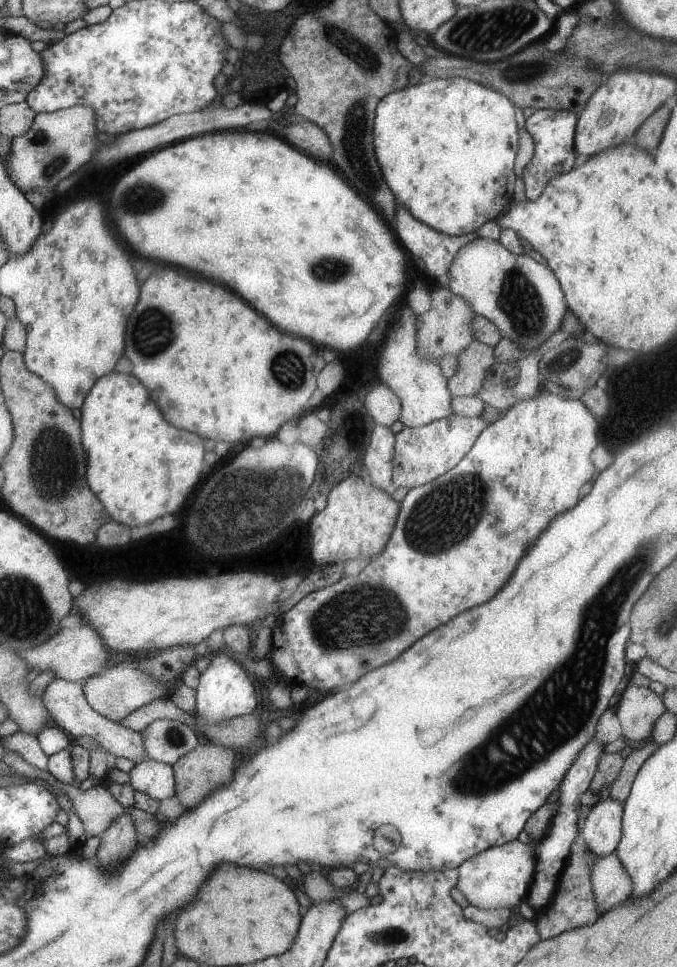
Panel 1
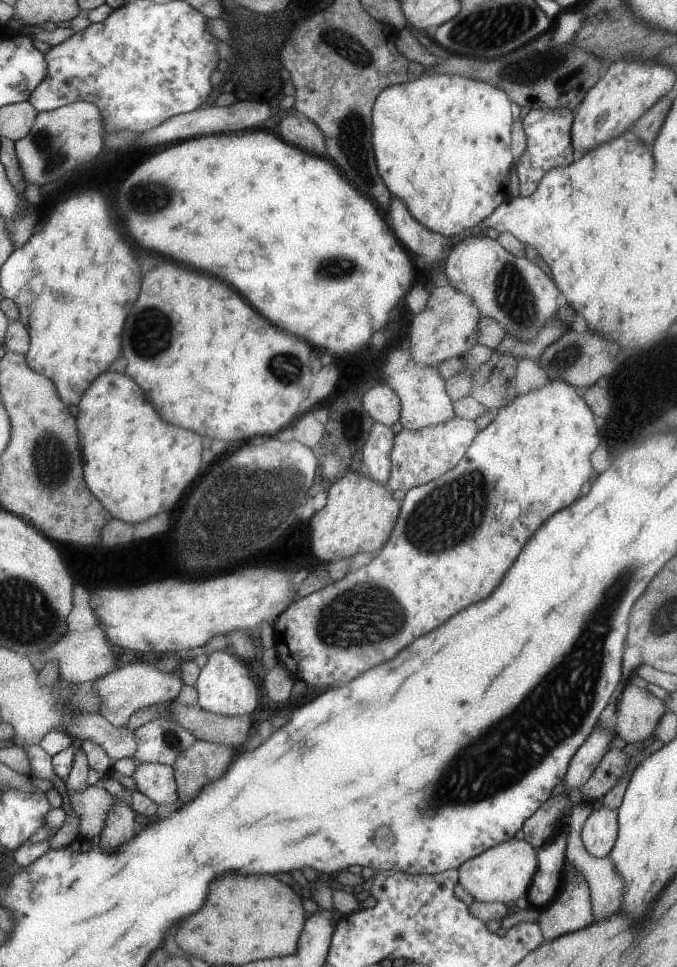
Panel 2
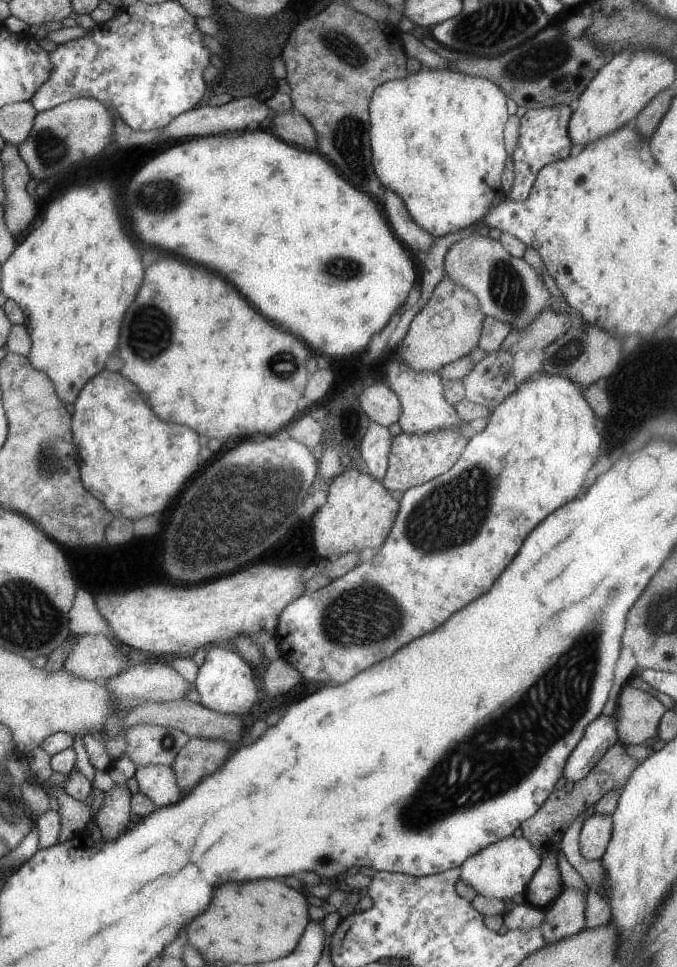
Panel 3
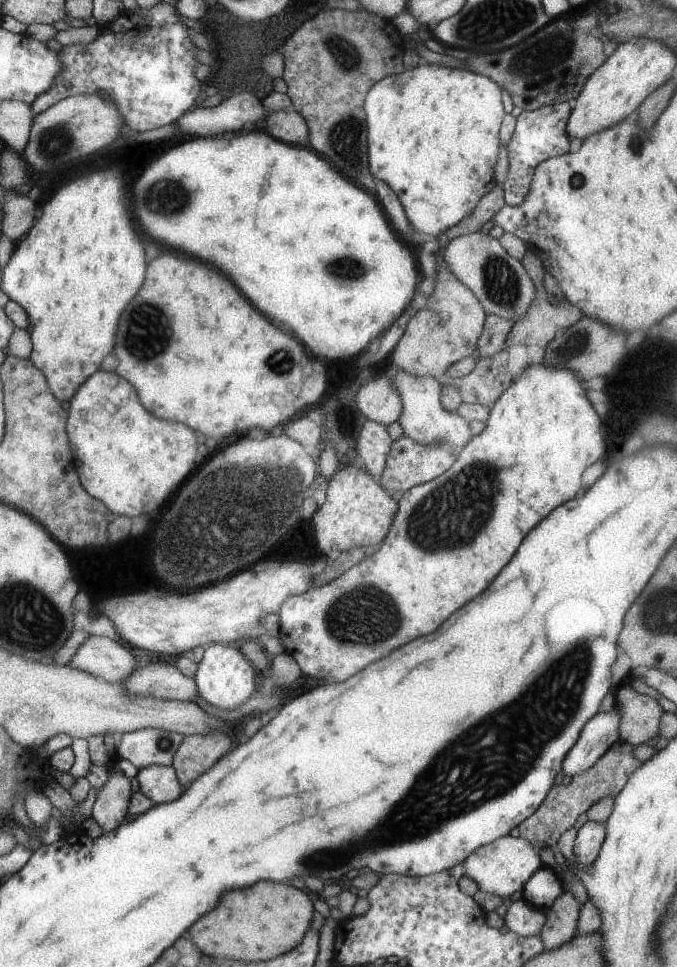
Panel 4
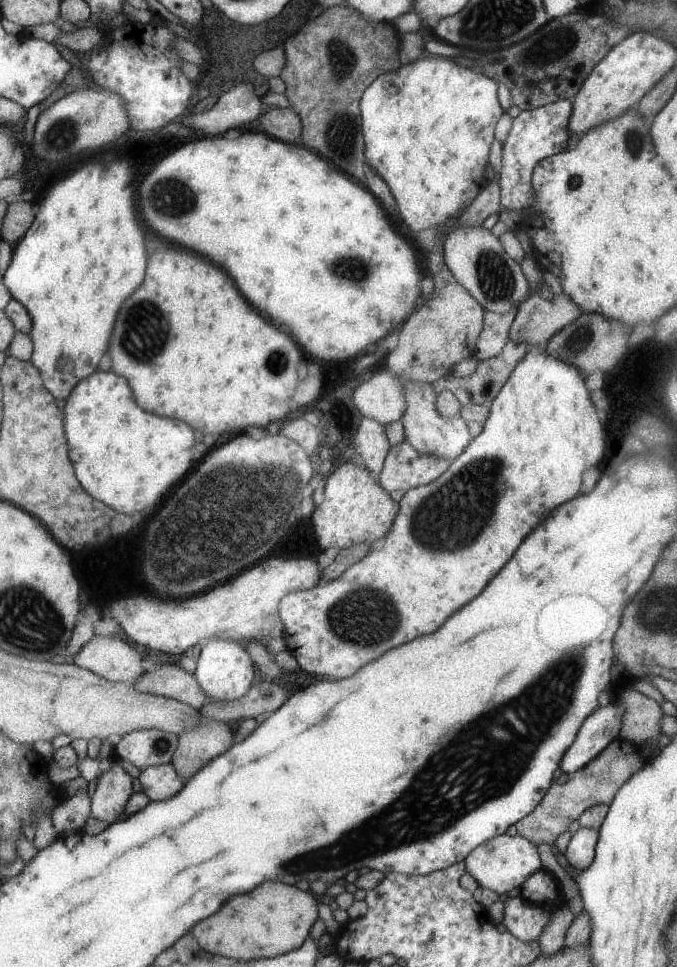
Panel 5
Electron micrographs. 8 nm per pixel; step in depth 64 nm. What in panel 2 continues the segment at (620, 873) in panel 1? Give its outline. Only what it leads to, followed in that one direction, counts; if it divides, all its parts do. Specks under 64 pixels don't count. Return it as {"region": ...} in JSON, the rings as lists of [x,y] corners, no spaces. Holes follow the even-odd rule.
{"region":[[[592,803],[575,805],[570,810],[570,815],[566,821],[567,840],[565,840],[564,860],[571,864],[581,876],[583,876],[587,888],[589,890],[589,904],[591,904],[591,923],[601,922],[605,920],[607,914],[619,910],[621,906],[621,890],[623,890],[623,882],[619,878],[619,874],[613,870],[613,862],[609,862],[607,855],[605,857],[589,856],[580,842],[580,831],[585,820],[592,812]]]}

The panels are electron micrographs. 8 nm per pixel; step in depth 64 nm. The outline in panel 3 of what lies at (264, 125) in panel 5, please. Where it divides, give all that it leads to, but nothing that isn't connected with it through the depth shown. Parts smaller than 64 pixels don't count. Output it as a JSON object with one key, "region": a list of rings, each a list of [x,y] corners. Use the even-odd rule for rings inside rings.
{"region":[[[287,110],[273,118],[270,132],[287,144],[308,151],[316,151],[316,136],[313,127],[301,113]]]}

